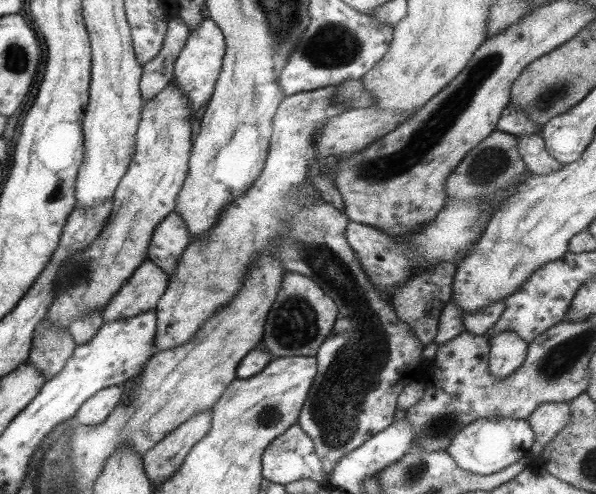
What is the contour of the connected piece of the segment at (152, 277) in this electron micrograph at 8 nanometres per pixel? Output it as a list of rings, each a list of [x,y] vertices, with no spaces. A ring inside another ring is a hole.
[[[146,259],[100,313],[103,323],[154,310],[168,282],[169,275]]]

